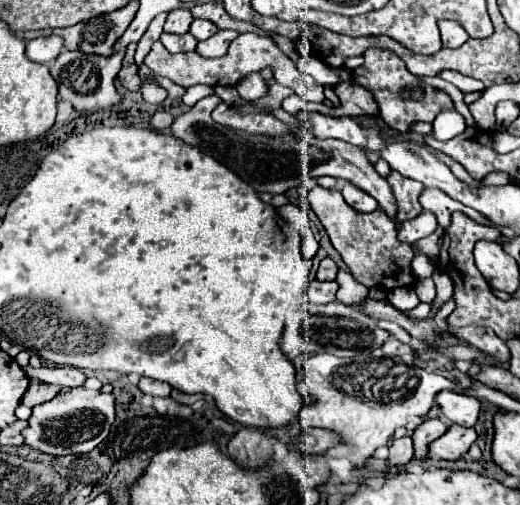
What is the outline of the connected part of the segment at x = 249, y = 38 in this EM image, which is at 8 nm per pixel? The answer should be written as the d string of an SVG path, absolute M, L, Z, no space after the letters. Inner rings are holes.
M240 34L228 48L226 56L222 58L202 58L198 52L186 52L186 54L170 54L162 42L154 42L150 54L146 56L144 64L158 76L164 76L172 80L174 84L180 84L184 88L194 86L194 84L208 84L208 86L236 86L246 74L250 72L260 72L264 68L272 68L274 80L282 86L292 88L304 102L322 102L324 100L324 86L314 82L308 74L302 74L296 64L276 48L274 40L268 36L258 36L258 34Z

